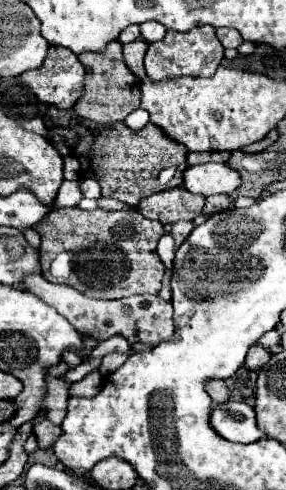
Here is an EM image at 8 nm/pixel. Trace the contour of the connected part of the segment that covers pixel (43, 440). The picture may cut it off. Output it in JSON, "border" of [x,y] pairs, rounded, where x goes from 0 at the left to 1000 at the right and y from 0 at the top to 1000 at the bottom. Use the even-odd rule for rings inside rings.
{"border":[[[129,859],[115,867],[115,888],[129,892],[129,908],[136,916],[178,916],[185,904],[213,892],[213,871],[171,863],[171,859]]]}

